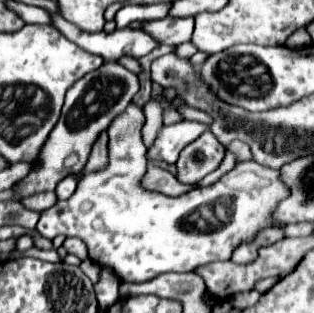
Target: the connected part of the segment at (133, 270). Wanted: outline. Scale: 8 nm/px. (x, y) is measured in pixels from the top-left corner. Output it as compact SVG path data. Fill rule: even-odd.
M128 105L128 109L112 121L107 129L108 167L104 171L84 173L70 199L58 201L40 213L36 229L44 237L80 237L94 263L112 269L122 281L142 283L160 273L190 273L194 267L206 263L228 261L238 245L278 225L272 219L274 207L278 207L290 191L286 191L280 171L256 161L238 163L216 183L178 197L146 191L142 187L142 175L146 173L146 147L140 135L142 125L144 111L136 105Z

